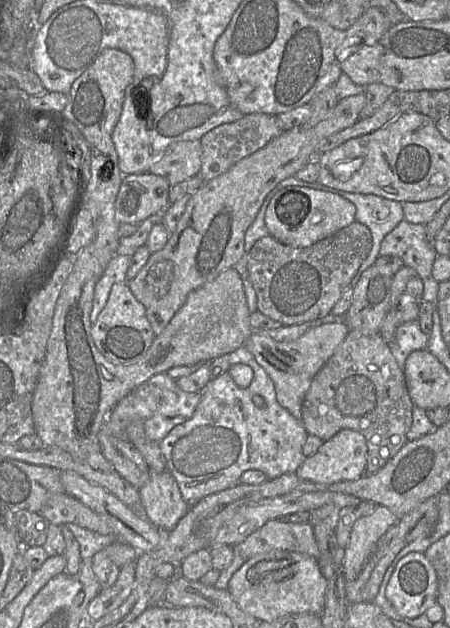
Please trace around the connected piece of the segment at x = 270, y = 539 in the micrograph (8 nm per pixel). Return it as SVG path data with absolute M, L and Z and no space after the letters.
M281 519L266 522L245 540L233 546L247 561L262 553L273 550L299 552L318 558L319 548L312 525L308 523L287 523Z

